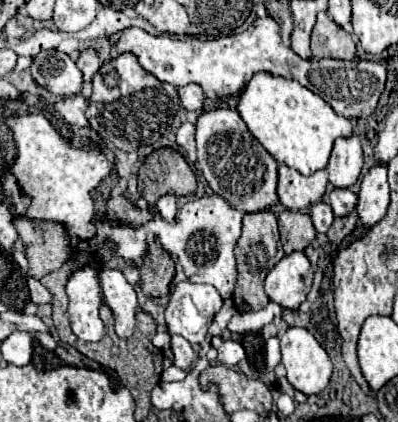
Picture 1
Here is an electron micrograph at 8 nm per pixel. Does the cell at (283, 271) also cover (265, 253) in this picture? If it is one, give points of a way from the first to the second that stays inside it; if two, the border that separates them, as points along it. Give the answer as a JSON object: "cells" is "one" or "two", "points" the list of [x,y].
{"cells":"two","points":[[270,301],[269,296],[265,293],[264,290],[265,277],[267,276],[267,273],[286,254]]}

